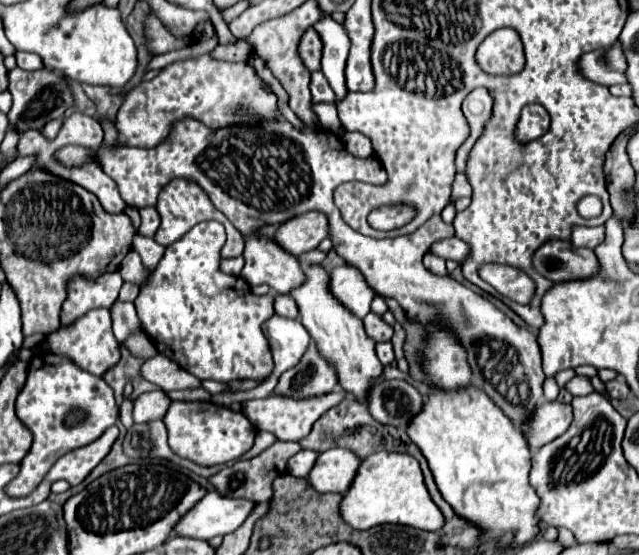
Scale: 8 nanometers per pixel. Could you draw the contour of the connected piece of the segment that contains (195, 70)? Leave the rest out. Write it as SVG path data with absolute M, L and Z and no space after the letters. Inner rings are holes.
M205 53L199 57L175 61L163 67L151 81L131 89L123 97L115 125L123 145L153 149L163 143L169 137L173 125L185 117L193 117L213 131L229 127L231 123L255 125L281 115L277 101L277 95L265 87L263 79L257 75L251 63L217 61ZM223 85L229 87L227 95L223 95Z

